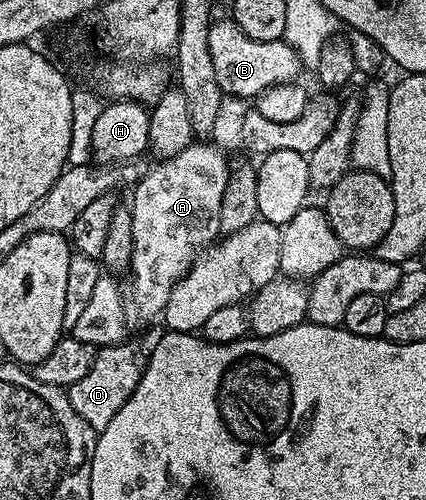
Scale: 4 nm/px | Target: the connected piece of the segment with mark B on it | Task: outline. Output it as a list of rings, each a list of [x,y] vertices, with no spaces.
[[[231,18],[213,19],[210,30],[210,58],[214,58],[214,75],[218,77],[218,86],[225,97],[261,96],[279,84],[290,84],[301,79],[300,64],[302,57],[283,39],[274,42],[258,42],[237,26]]]

